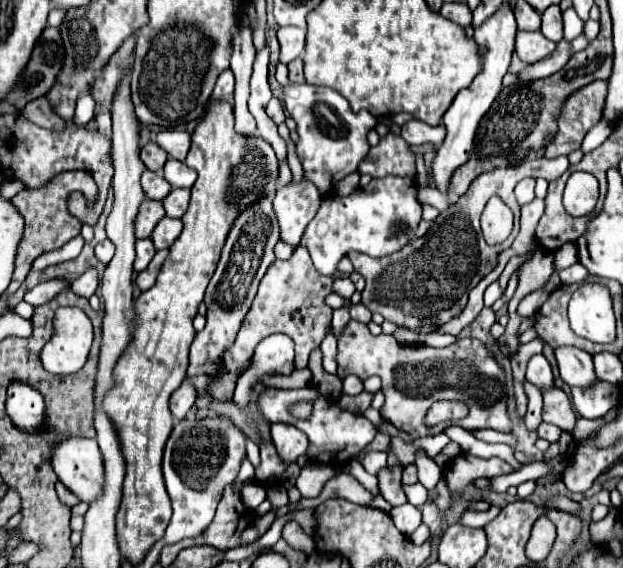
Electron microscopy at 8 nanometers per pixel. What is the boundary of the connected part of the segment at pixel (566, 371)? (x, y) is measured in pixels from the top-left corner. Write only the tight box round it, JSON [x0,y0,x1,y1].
[554,347,596,387]

